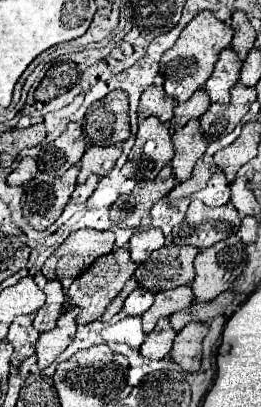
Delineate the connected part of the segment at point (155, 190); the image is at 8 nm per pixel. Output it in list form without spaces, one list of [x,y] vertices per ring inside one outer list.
[[[172,166],[164,170],[150,182],[138,182],[130,194],[122,194],[110,208],[112,222],[120,228],[142,228],[150,226],[152,206],[164,198],[176,184]]]

